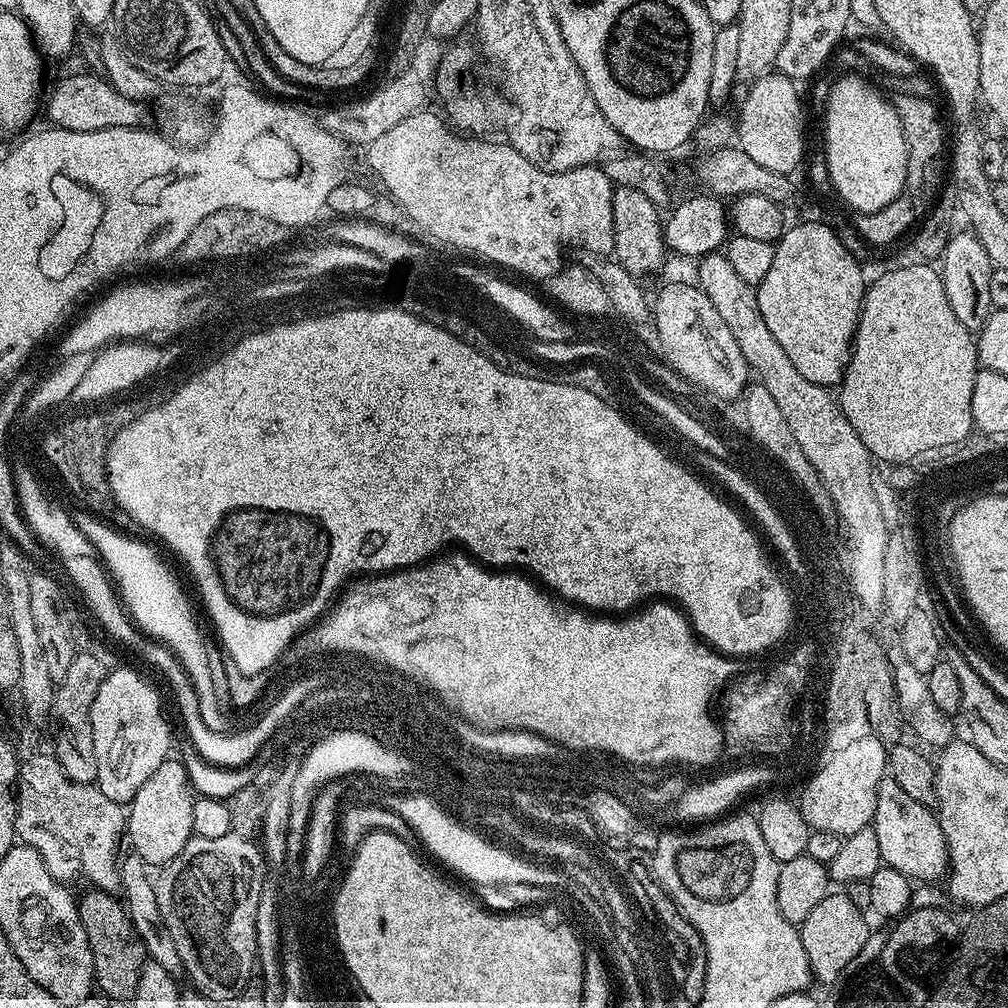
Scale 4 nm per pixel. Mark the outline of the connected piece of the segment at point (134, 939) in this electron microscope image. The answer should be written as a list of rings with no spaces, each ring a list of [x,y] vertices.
[[[89,890],[79,897],[80,921],[86,930],[86,942],[90,946],[95,987],[100,988],[112,1000],[131,1001],[134,990],[138,988],[138,974],[146,963],[144,943],[138,930],[128,917],[128,910],[113,893]]]

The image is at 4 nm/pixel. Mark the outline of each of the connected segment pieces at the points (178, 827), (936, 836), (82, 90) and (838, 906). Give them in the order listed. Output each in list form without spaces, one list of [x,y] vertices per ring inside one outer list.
[[[169,758],[146,778],[142,790],[134,794],[127,809],[126,840],[132,843],[131,851],[141,856],[149,866],[163,866],[170,863],[192,839],[194,826],[194,789],[188,783],[184,764],[178,758]]]
[[[885,778],[878,786],[876,809],[870,826],[878,834],[880,859],[887,867],[898,870],[913,882],[949,875],[947,842],[937,813],[929,805],[914,802],[914,798],[910,798],[910,794],[890,778]]]
[[[103,75],[97,76],[68,76],[60,80],[52,88],[52,93],[47,93],[46,108],[48,104],[49,125],[65,128],[66,130],[106,130],[107,128],[139,128],[144,116],[145,105],[138,100],[131,100],[126,94],[118,94],[114,86],[109,84]]]
[[[830,894],[814,906],[810,913],[798,926],[802,938],[802,950],[806,950],[806,958],[810,962],[813,977],[819,983],[832,983],[845,970],[862,946],[866,945],[870,933],[868,920],[860,913],[860,908],[848,896]]]

